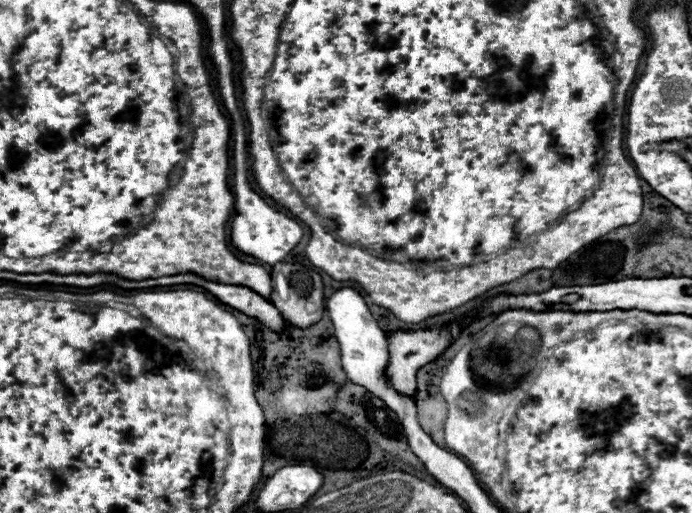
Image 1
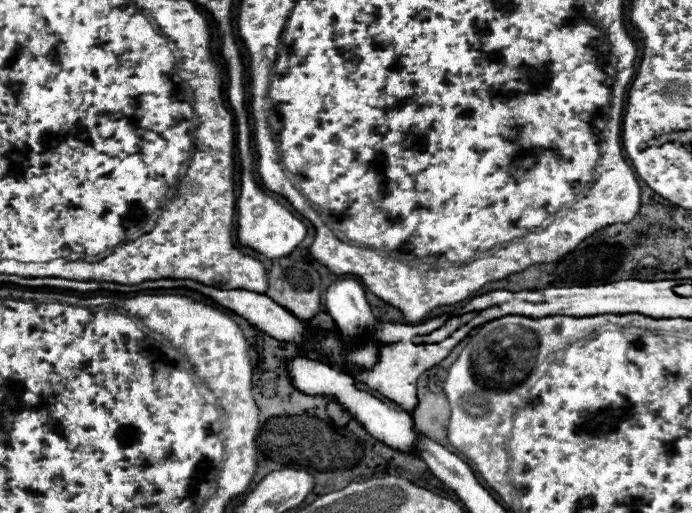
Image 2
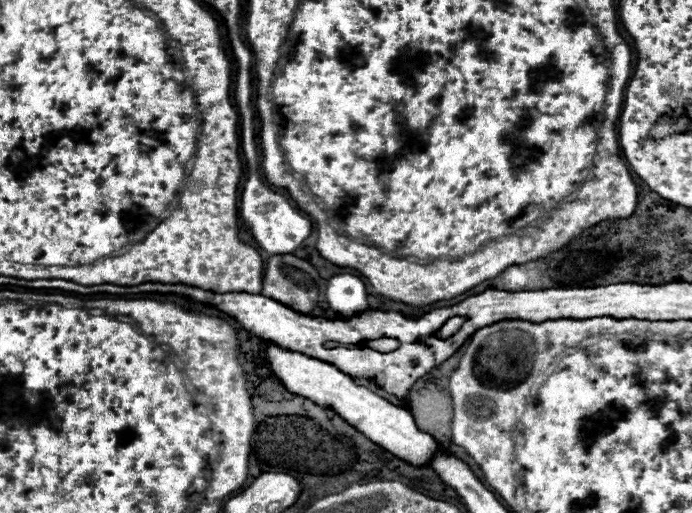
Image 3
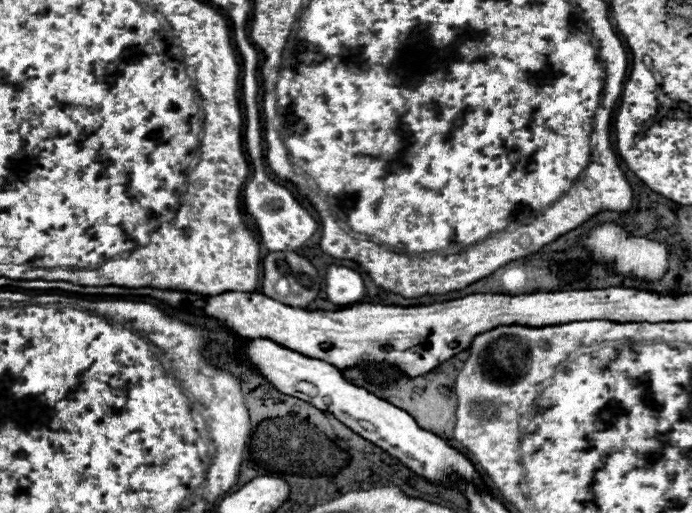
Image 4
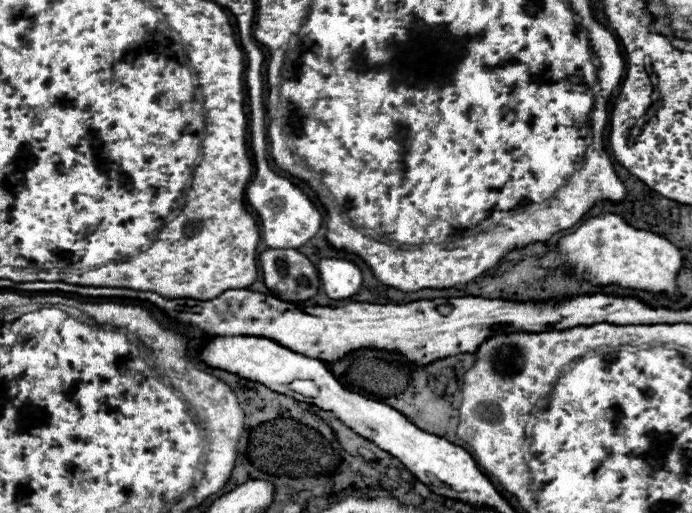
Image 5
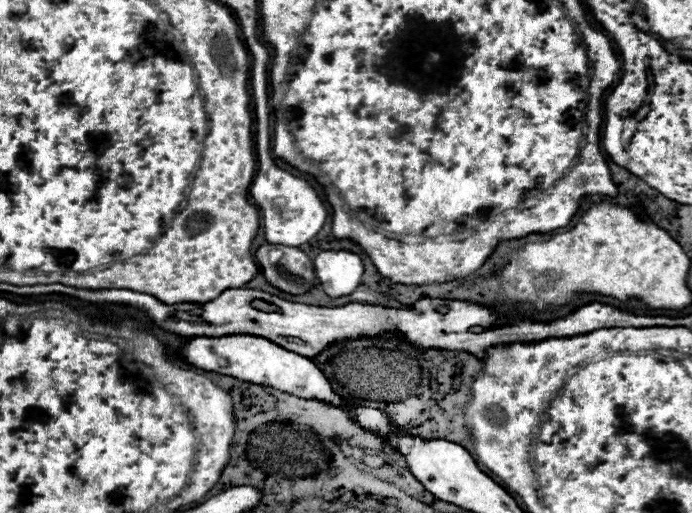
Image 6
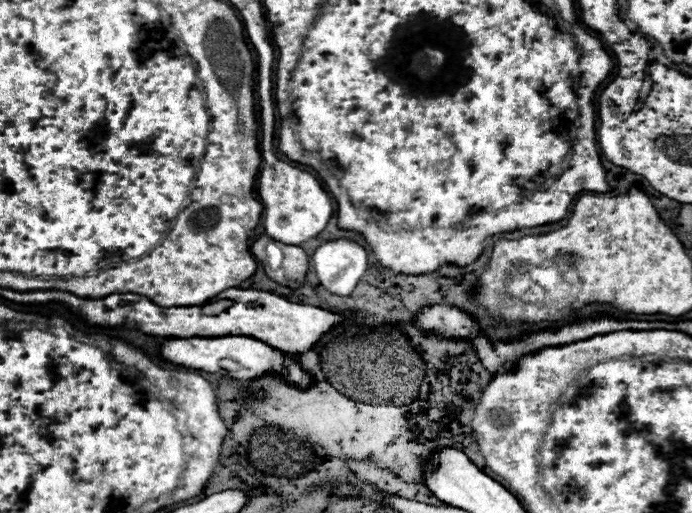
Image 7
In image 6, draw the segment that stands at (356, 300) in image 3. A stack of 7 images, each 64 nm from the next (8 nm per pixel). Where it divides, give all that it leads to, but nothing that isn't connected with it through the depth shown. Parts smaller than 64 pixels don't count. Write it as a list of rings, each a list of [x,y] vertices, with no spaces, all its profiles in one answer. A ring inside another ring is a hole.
[[[340,250],[340,252],[320,252],[314,258],[316,276],[330,298],[342,298],[352,294],[364,274],[364,266],[358,254]]]

